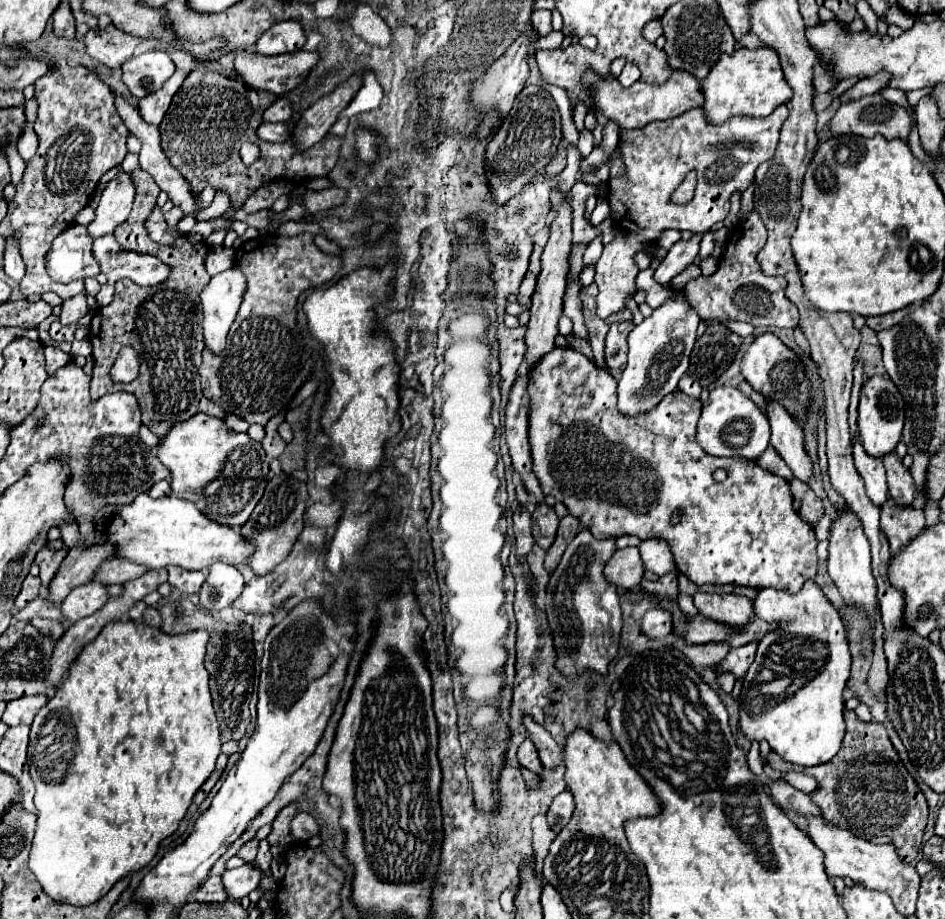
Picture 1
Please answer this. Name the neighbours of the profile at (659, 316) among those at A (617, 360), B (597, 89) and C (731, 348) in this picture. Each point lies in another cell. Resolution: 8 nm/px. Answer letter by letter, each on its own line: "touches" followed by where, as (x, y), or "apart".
A: touches (627, 335)
B: apart
C: touches (690, 354)

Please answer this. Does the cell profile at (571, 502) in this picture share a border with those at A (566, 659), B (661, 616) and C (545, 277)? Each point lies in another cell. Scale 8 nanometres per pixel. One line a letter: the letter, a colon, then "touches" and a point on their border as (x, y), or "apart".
A: touches (596, 536)
B: apart
C: touches (542, 355)

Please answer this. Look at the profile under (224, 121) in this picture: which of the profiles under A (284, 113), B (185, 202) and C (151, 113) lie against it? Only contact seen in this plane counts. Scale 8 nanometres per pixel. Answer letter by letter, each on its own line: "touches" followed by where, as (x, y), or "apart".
A: touches (267, 107)
B: touches (172, 164)
C: touches (172, 98)

